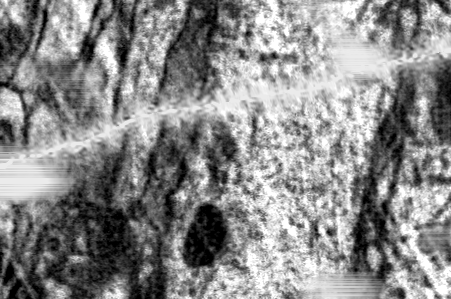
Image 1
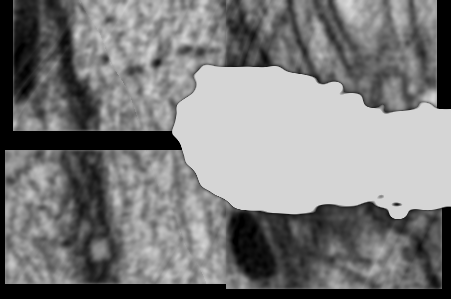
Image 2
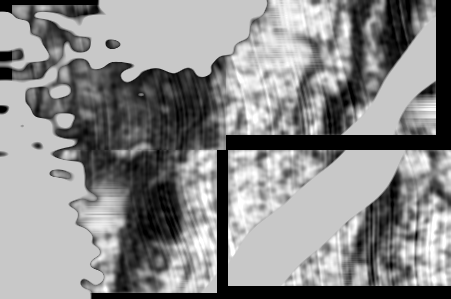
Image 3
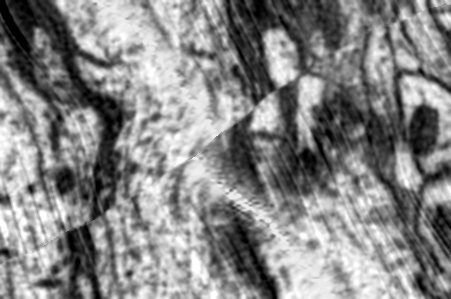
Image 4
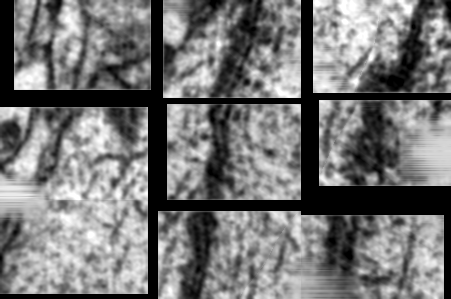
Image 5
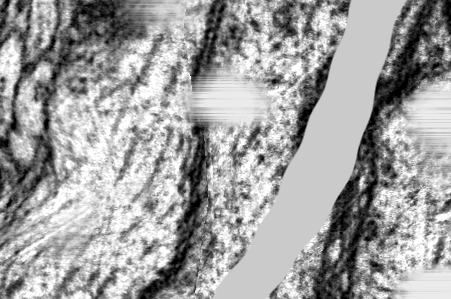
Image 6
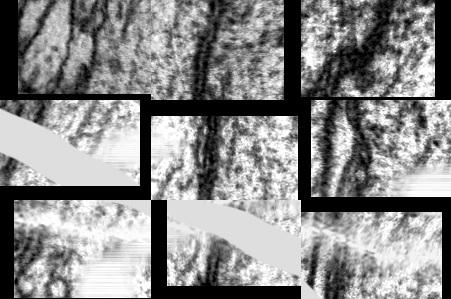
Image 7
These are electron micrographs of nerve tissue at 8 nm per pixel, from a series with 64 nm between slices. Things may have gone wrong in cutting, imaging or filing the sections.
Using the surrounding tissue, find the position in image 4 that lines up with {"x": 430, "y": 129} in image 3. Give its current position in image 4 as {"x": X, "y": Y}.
{"x": 34, "y": 111}

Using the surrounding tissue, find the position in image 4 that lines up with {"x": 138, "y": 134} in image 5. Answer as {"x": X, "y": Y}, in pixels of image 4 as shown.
{"x": 295, "y": 125}

